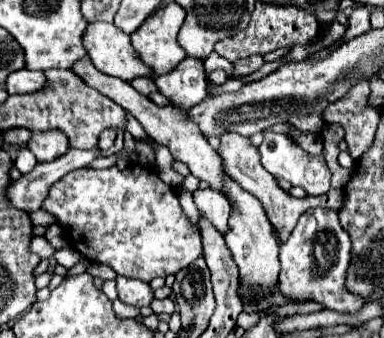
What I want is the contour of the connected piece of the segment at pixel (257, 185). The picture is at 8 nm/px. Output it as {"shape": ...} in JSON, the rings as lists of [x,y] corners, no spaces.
{"shape":[[[226,132],[220,136],[220,148],[218,148],[218,156],[222,158],[224,162],[224,170],[230,178],[234,178],[244,190],[248,190],[250,194],[254,194],[262,204],[264,204],[264,210],[274,226],[274,230],[278,232],[278,240],[280,242],[286,242],[286,238],[290,236],[290,230],[294,230],[298,218],[312,206],[318,206],[322,204],[324,208],[334,208],[334,210],[340,210],[342,204],[344,204],[344,194],[342,190],[336,190],[336,188],[330,188],[324,196],[306,196],[306,198],[294,198],[290,196],[288,192],[284,192],[278,182],[274,180],[274,176],[270,176],[262,164],[260,164],[260,156],[258,156],[258,148],[244,136],[240,134],[234,134],[234,132]]]}

